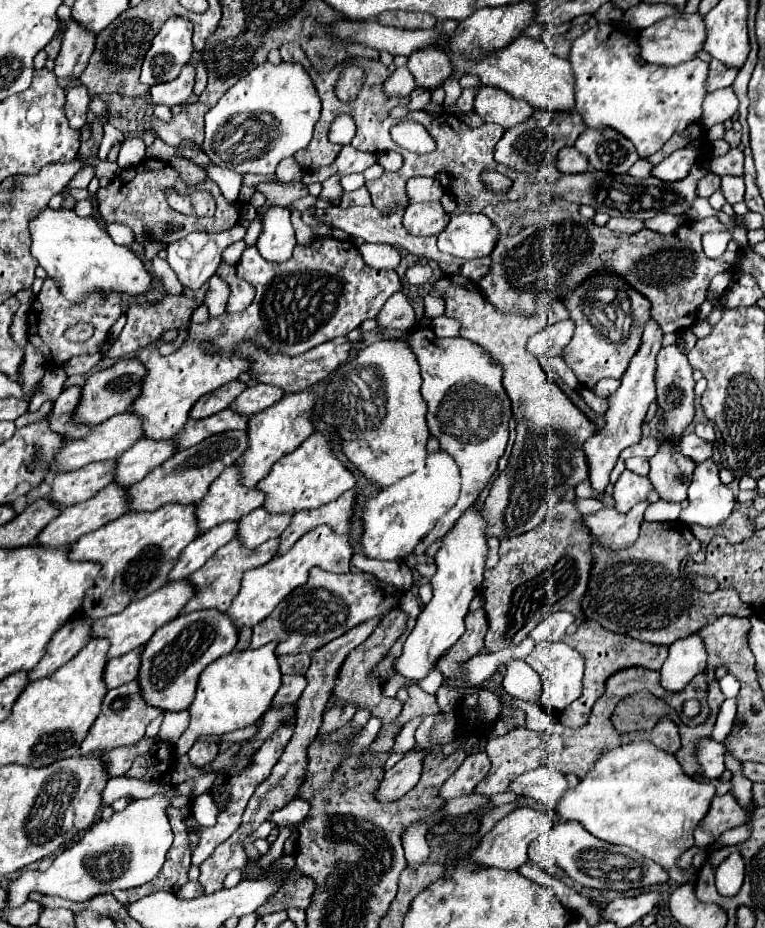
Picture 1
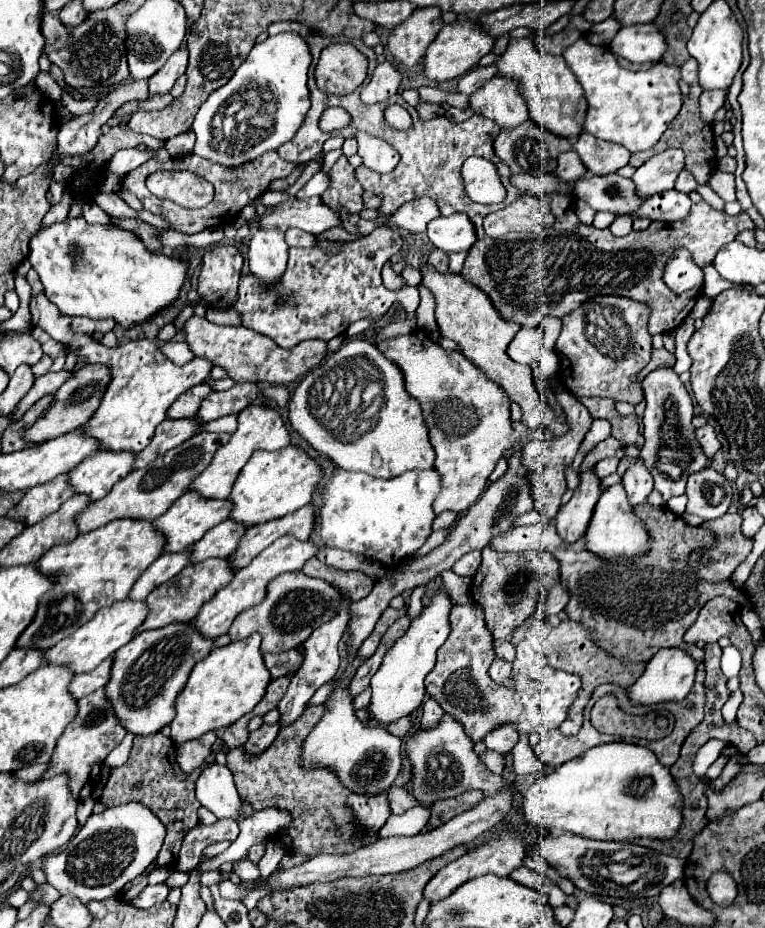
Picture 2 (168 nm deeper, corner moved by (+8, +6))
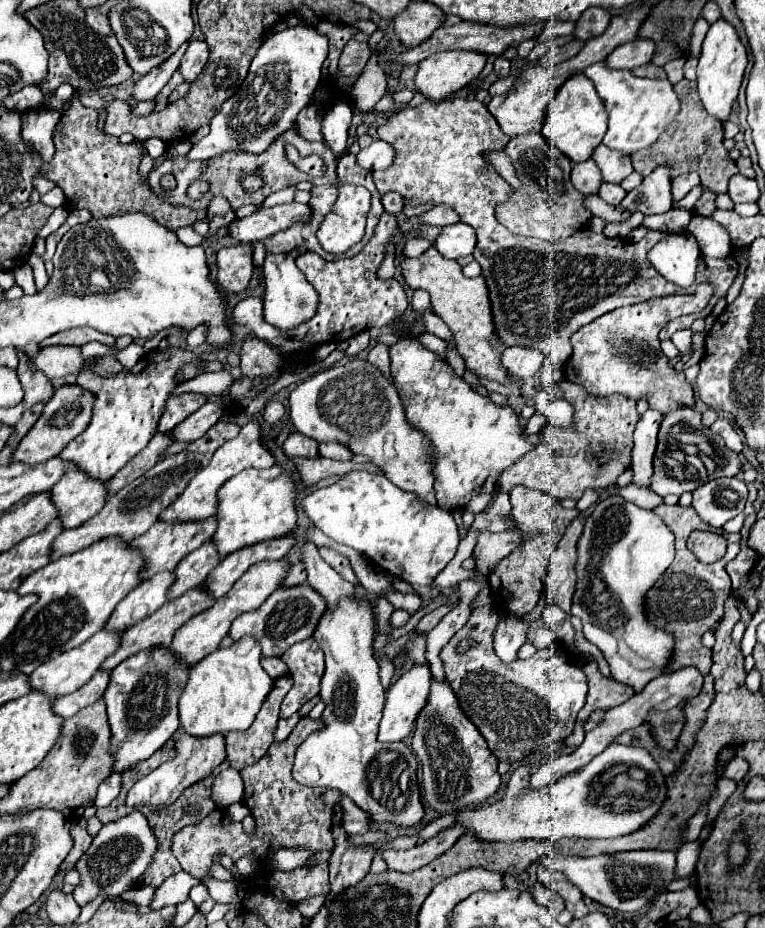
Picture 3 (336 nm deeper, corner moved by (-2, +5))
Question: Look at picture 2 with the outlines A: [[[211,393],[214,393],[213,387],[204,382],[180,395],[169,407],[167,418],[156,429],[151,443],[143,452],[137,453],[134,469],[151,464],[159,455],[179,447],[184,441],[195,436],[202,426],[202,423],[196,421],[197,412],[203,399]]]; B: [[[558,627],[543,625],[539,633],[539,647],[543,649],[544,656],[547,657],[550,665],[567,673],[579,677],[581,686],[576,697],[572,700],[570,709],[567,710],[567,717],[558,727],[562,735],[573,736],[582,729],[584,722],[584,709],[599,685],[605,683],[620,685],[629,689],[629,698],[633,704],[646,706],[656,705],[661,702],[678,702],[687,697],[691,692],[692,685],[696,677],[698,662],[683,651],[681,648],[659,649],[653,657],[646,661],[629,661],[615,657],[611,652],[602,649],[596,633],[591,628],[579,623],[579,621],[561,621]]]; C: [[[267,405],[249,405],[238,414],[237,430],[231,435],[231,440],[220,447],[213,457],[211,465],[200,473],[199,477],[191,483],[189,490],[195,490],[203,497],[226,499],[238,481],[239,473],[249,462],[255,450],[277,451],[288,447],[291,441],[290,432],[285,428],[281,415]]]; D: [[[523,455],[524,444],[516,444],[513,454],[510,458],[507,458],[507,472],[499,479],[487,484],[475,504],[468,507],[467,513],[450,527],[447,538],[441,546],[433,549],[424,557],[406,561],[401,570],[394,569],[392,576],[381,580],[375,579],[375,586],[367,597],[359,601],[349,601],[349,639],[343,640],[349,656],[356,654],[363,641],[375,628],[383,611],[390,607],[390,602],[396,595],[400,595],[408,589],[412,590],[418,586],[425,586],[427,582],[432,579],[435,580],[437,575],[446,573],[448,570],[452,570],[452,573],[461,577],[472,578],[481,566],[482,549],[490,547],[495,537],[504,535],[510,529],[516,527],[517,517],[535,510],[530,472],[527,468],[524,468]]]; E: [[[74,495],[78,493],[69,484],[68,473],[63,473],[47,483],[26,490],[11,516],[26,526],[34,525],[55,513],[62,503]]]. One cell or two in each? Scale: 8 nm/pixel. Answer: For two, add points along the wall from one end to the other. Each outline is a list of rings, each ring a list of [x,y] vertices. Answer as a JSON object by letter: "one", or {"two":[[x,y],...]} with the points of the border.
{"A":{"two":[[167,418],[181,418],[195,418]]},"B":{"two":[[647,662],[642,673],[627,687]]},"C":"one","D":{"two":[[481,550],[470,550],[463,554],[452,565],[452,569]]},"E":"one"}

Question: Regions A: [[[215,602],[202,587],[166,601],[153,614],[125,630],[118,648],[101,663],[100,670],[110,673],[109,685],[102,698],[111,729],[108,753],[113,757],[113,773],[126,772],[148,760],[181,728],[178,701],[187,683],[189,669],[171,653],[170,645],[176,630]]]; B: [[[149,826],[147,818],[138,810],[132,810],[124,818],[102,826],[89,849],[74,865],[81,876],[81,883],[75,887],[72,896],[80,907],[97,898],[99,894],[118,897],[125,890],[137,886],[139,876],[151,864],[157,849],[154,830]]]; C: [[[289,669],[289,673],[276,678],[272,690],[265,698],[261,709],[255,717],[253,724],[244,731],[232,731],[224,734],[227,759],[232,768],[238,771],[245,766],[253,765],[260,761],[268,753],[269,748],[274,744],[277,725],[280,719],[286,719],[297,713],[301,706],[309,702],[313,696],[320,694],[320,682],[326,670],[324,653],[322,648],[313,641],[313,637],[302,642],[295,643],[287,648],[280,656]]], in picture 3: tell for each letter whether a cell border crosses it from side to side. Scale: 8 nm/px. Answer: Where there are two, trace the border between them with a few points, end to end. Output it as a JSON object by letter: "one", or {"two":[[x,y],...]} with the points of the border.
{"A":{"two":[[169,647],[141,650],[121,661],[111,673]]},"B":"one","C":{"two":[[287,674],[292,678],[293,682],[280,703],[280,718]]}}

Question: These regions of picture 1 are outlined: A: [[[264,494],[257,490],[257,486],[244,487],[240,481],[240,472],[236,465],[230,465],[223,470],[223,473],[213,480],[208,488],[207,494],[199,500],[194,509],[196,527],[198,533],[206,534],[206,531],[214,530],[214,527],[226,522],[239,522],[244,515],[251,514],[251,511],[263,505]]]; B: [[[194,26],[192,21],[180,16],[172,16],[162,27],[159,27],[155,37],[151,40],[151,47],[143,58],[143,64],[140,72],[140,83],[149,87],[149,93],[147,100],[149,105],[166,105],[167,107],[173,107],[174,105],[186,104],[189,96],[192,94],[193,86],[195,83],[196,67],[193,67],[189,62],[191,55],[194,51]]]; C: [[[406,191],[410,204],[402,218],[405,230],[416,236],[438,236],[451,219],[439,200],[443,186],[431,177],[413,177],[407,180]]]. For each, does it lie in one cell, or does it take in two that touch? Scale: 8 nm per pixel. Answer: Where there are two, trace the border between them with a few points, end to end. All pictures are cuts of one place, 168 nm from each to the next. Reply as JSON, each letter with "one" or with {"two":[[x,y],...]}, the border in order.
{"A":"one","B":{"two":[[189,63],[172,79],[154,84],[149,88]]},"C":{"two":[[439,201],[424,201],[410,202]]}}

